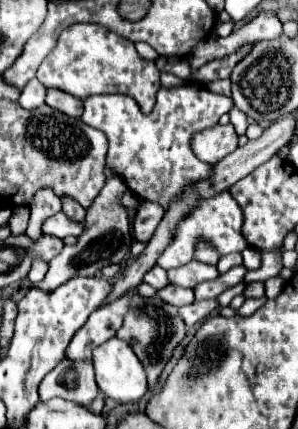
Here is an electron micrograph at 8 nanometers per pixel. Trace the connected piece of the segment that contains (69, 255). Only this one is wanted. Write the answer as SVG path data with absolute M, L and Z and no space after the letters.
M112 176L106 180L102 192L94 200L92 208L86 212L86 222L84 222L84 232L78 236L78 242L72 246L64 246L58 256L50 260L50 268L44 276L44 280L30 284L30 288L38 288L42 292L52 292L56 290L62 282L68 282L70 278L78 276L94 276L102 266L106 264L122 264L128 254L130 254L130 224L128 224L128 214L126 208L118 204L122 192L126 190L124 182L118 176Z

